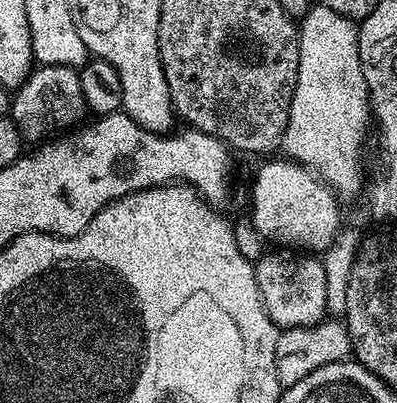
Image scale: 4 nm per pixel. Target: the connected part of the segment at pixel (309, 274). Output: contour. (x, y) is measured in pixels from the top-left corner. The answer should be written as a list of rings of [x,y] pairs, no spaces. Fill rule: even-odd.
[[[274,248],[263,253],[262,259],[254,263],[256,284],[260,288],[262,306],[274,325],[282,330],[291,330],[301,326],[314,326],[327,317],[325,301],[327,299],[327,279],[324,272],[322,258],[310,252],[295,252],[290,248]]]

